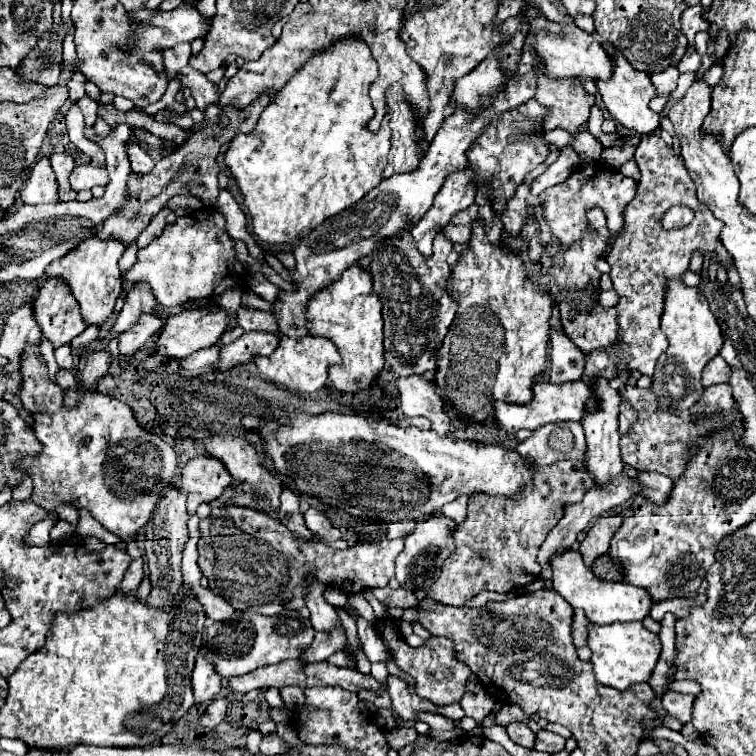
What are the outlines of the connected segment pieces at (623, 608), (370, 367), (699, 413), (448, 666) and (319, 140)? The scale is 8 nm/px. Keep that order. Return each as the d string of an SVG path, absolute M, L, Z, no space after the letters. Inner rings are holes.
M565 550L551 558L553 590L557 590L573 608L581 608L593 624L633 622L643 620L651 610L651 596L637 586L625 582L603 582L589 568L585 568L579 550Z
M359 266L349 268L337 284L329 284L313 296L307 304L307 320L311 336L329 338L339 354L341 364L329 368L329 380L339 392L361 392L371 388L377 382L385 366L385 348L383 348L383 320L381 320L381 300L373 294L371 274Z
M713 384L705 388L701 400L681 414L669 414L657 410L657 400L651 392L651 387L642 389L635 385L626 385L619 390L621 398L637 410L639 418L631 426L627 434L621 436L621 456L623 462L633 464L637 470L647 472L659 472L669 476L671 480L679 480L689 464L689 452L691 444L699 436L711 436L713 432L719 432L723 428L733 428L733 424L739 420L743 422L741 412L735 408L735 398L731 392L731 384Z
M383 618L383 620L375 620L375 632L377 636L385 642L391 658L395 660L395 664L409 672L415 680L417 680L417 694L437 706L447 706L447 704L453 704L453 702L459 702L463 698L463 694L467 692L465 686L467 686L467 680L471 676L471 670L465 662L457 660L457 652L453 648L453 642L449 638L429 638L429 642L421 648L411 648L405 638L401 636L399 632L399 626L395 620L391 618Z
M363 40L337 44L337 48L329 48L325 56L313 56L297 76L291 76L275 100L263 110L251 134L237 134L231 140L225 162L239 186L243 210L251 216L253 234L259 242L285 246L297 240L299 232L309 232L329 216L341 214L383 180L383 168L387 166L387 152L391 148L391 130L387 122L389 116L385 116L377 134L367 126L373 118L369 84L375 78L377 64L373 64L373 56Z

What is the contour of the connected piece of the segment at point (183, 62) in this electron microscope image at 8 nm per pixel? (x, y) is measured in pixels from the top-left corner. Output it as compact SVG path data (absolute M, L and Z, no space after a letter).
M180 43L175 47L164 51L163 60L165 62L165 70L169 80L172 79L181 68L188 65L190 57L190 43Z

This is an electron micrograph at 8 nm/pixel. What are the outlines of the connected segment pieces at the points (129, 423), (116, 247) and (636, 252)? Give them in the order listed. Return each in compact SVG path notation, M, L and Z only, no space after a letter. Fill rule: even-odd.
M89 392L89 396L81 398L79 408L67 410L61 408L53 416L37 414L35 418L35 434L39 442L43 442L41 456L33 460L25 460L25 468L29 468L31 480L33 480L33 496L31 500L47 510L47 518L37 522L29 534L25 536L25 544L29 546L45 546L49 544L51 528L59 522L57 506L71 504L77 510L89 510L95 520L99 520L109 532L117 536L129 536L135 538L139 530L151 520L163 490L173 488L173 478L177 474L177 454L175 450L159 436L147 432L135 418L135 412L125 404L111 396L105 396L101 392Z
M89 238L83 244L79 244L75 250L69 252L69 256L63 256L61 260L55 260L47 272L45 272L45 280L61 280L71 294L75 296L75 300L79 302L81 308L81 316L85 320L87 326L103 326L115 310L115 300L121 294L121 270L117 266L117 260L121 258L121 254L125 252L125 246L117 240L97 240L97 238Z
M653 134L641 136L641 144L635 150L635 160L641 170L641 178L637 184L635 198L625 208L624 220L627 220L627 228L619 238L615 238L611 252L607 254L607 262L611 266L609 276L613 280L615 292L619 294L619 302L615 306L619 338L629 346L619 346L617 358L607 362L597 362L597 352L591 352L581 378L587 386L591 386L597 376L607 380L613 378L617 374L619 362L625 362L629 370L639 370L641 374L653 376L657 358L667 348L667 340L661 332L661 312L665 308L667 280L679 280L689 270L693 250L699 250L703 256L709 256L709 260L715 260L723 268L729 268L733 262L727 248L721 242L721 230L725 224L717 220L713 212L709 212L709 208L697 198L695 182L691 180L681 156L677 156L673 148L667 142L663 142L661 136ZM673 204L691 206L695 210L693 224L675 232L663 230L659 226L659 218Z

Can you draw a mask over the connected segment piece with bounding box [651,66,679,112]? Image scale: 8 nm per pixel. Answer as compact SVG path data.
M669 66L663 72L651 74L653 86L657 88L657 98L653 100L653 110L655 112L661 112L663 110L669 94L677 88L677 78L679 78L679 70L675 66Z

